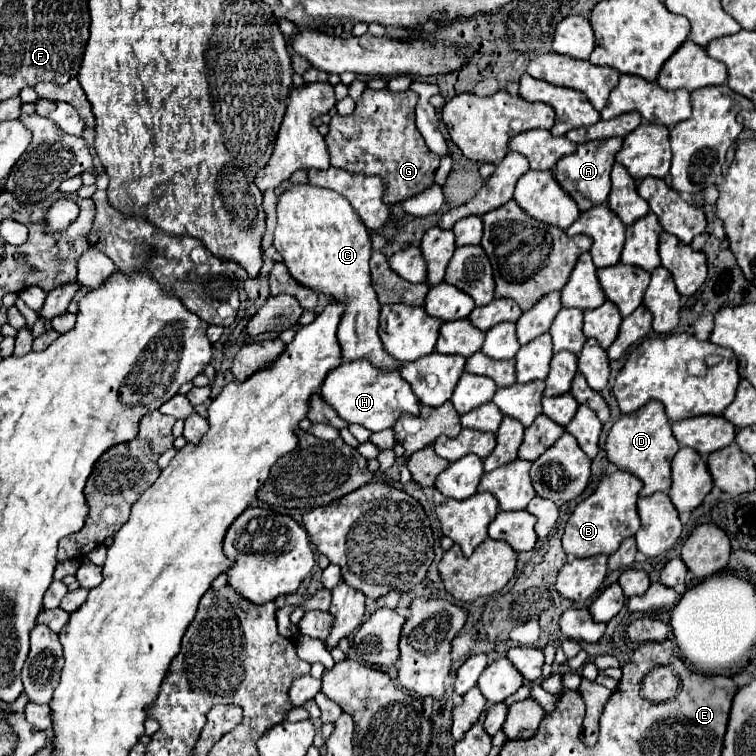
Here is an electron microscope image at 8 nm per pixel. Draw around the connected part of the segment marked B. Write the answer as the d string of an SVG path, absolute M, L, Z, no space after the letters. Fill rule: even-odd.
M615 471L613 475L605 475L595 493L583 499L575 511L571 513L565 533L563 533L563 551L569 557L593 557L593 555L611 555L617 551L625 537L633 537L639 529L637 515L637 499L641 491L641 479L631 473Z

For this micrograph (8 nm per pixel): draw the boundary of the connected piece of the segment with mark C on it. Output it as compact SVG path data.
M313 185L289 187L277 201L273 245L283 255L283 261L297 283L347 305L347 311L343 311L343 319L337 327L337 339L345 361L369 359L369 363L385 371L401 367L397 359L391 359L387 351L383 351L383 343L377 335L381 305L369 275L369 231L343 195Z

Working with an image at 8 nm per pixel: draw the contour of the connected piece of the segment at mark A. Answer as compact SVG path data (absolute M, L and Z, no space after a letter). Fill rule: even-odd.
M603 139L603 141L587 141L577 145L577 151L571 155L565 155L559 159L559 163L553 167L553 175L563 187L563 191L573 197L579 211L587 211L595 205L601 205L607 201L607 195L611 191L611 167L615 163L615 155L621 149L623 139Z

